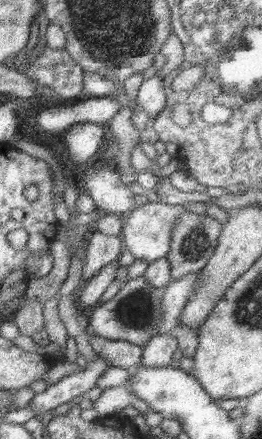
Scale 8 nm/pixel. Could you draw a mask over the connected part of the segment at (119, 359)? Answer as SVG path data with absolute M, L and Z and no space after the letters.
M89 335L88 342L96 355L104 357L109 365L132 370L141 360L142 345L125 340L108 340L98 335Z

